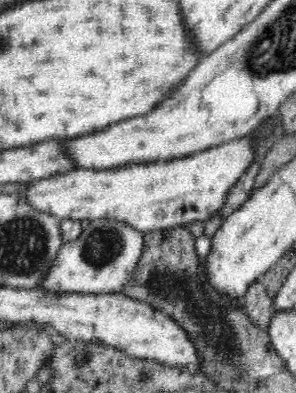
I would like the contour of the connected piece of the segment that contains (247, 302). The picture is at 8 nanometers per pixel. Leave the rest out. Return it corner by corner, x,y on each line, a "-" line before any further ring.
254,281
246,295
243,297
243,308
248,314
250,321
254,326
258,326
260,330
267,333
270,326
270,319
272,319
273,299
268,295
264,285
260,285
257,281

